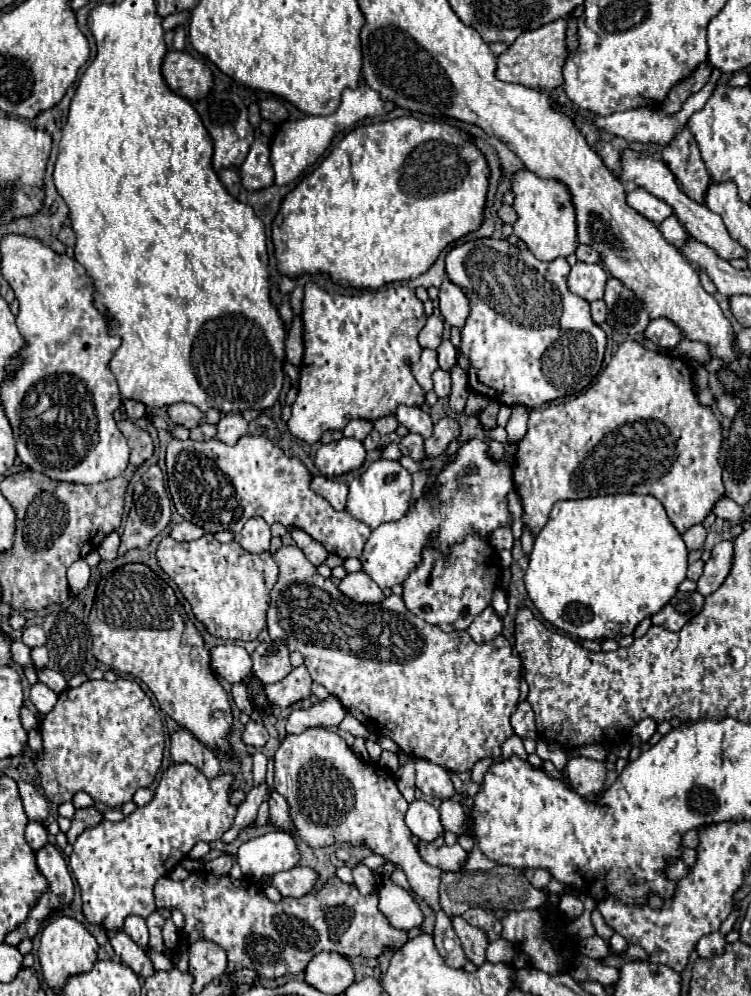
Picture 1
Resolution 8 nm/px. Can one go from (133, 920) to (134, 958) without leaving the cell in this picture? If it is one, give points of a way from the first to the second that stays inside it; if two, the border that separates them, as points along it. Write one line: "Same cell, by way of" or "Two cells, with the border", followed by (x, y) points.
Two cells, with the border (121, 929), (124, 930), (132, 938), (132, 941), (134, 941), (136, 945), (139, 945), (142, 949), (146, 950)

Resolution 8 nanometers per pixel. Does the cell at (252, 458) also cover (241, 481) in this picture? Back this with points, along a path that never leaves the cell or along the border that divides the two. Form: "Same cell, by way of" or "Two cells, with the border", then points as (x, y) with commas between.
Same cell, by way of (250, 476)

